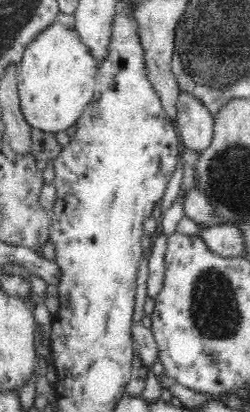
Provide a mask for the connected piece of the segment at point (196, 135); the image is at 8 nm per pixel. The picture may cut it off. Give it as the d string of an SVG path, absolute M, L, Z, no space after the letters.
M181 91L176 108L174 123L183 148L200 155L212 144L214 117L199 100Z

